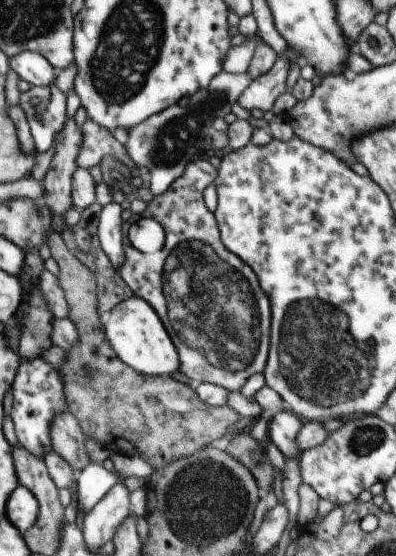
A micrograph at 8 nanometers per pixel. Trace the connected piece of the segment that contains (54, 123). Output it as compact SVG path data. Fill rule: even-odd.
M57 84L47 87L32 87L29 91L21 94L19 106L29 124L35 149L39 153L47 151L54 144L56 135L61 133L65 125L67 118L66 96L59 91Z

